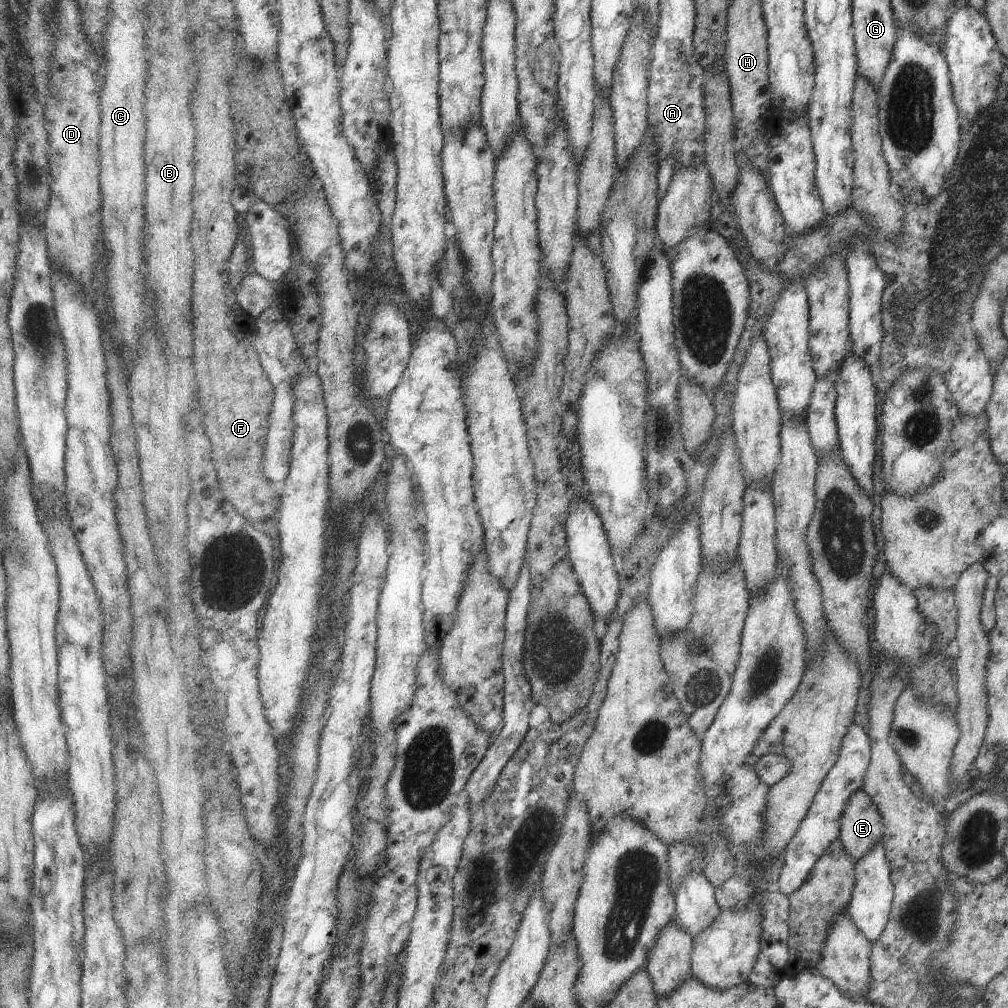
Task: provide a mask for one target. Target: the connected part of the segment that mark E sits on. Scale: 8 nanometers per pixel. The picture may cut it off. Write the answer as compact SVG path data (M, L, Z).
M861 790L852 797L842 816L841 842L850 853L851 858L858 863L864 856L874 851L886 834L886 824L878 805Z

